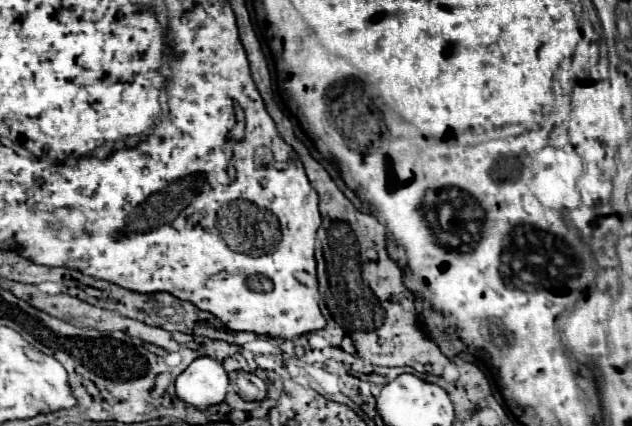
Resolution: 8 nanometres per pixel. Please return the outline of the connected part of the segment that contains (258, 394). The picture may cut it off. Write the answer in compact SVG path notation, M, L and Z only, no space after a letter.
M231 372L229 374L231 388L243 398L243 400L263 400L267 396L267 386L261 378L257 378L251 372Z

